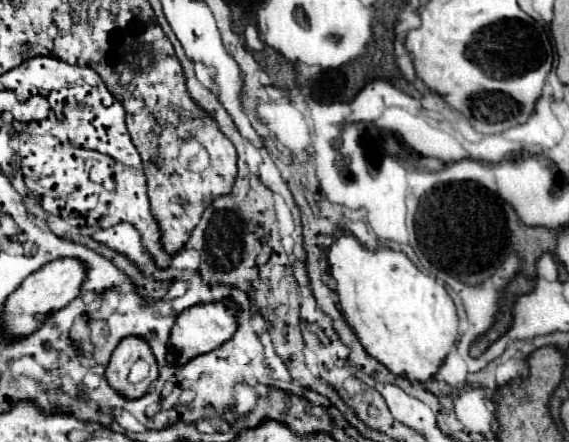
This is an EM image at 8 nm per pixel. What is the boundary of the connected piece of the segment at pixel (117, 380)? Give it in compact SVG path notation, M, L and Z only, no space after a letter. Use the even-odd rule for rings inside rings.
M127 336L119 342L119 346L113 350L113 356L109 360L109 366L107 366L107 382L117 390L121 392L123 396L143 396L145 392L149 392L151 384L157 380L159 372L157 372L157 360L149 348L149 344L139 338L139 336ZM139 358L145 358L151 366L149 370L149 376L137 384L131 384L127 380L127 374L129 374L129 368L135 360Z

